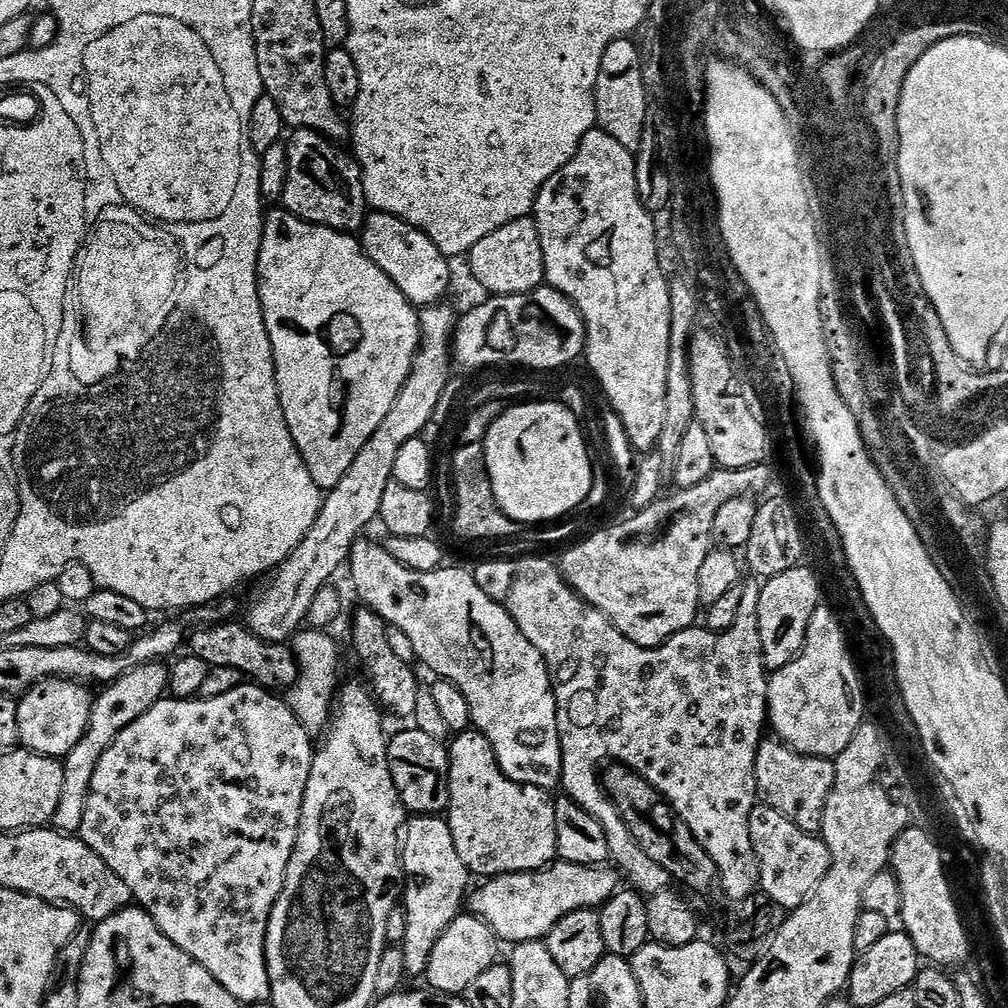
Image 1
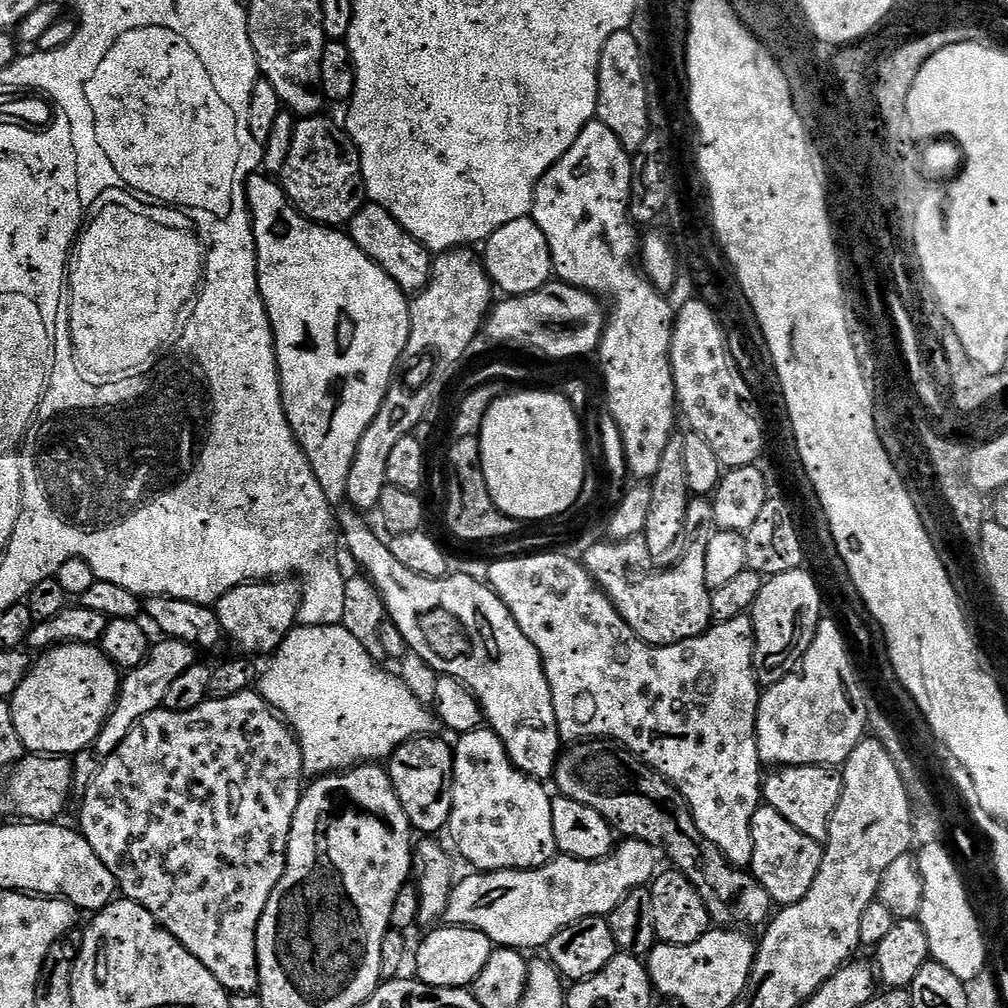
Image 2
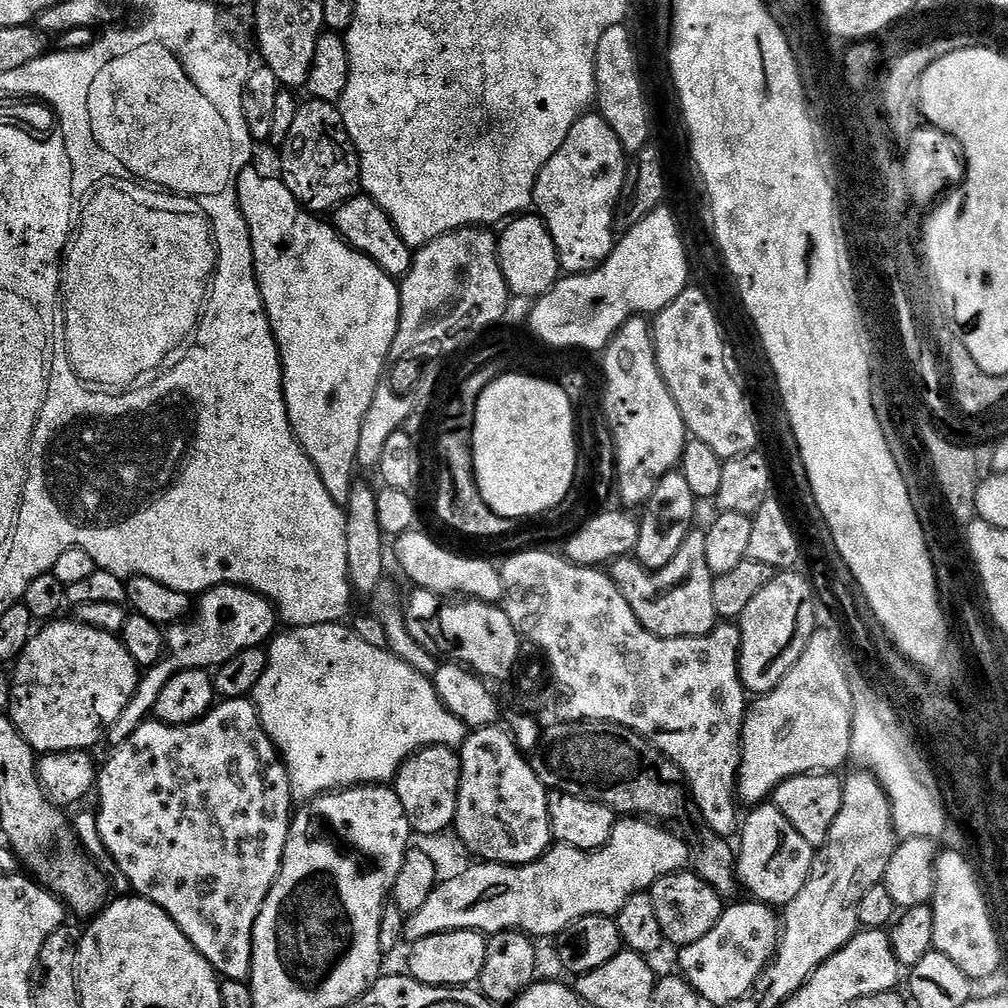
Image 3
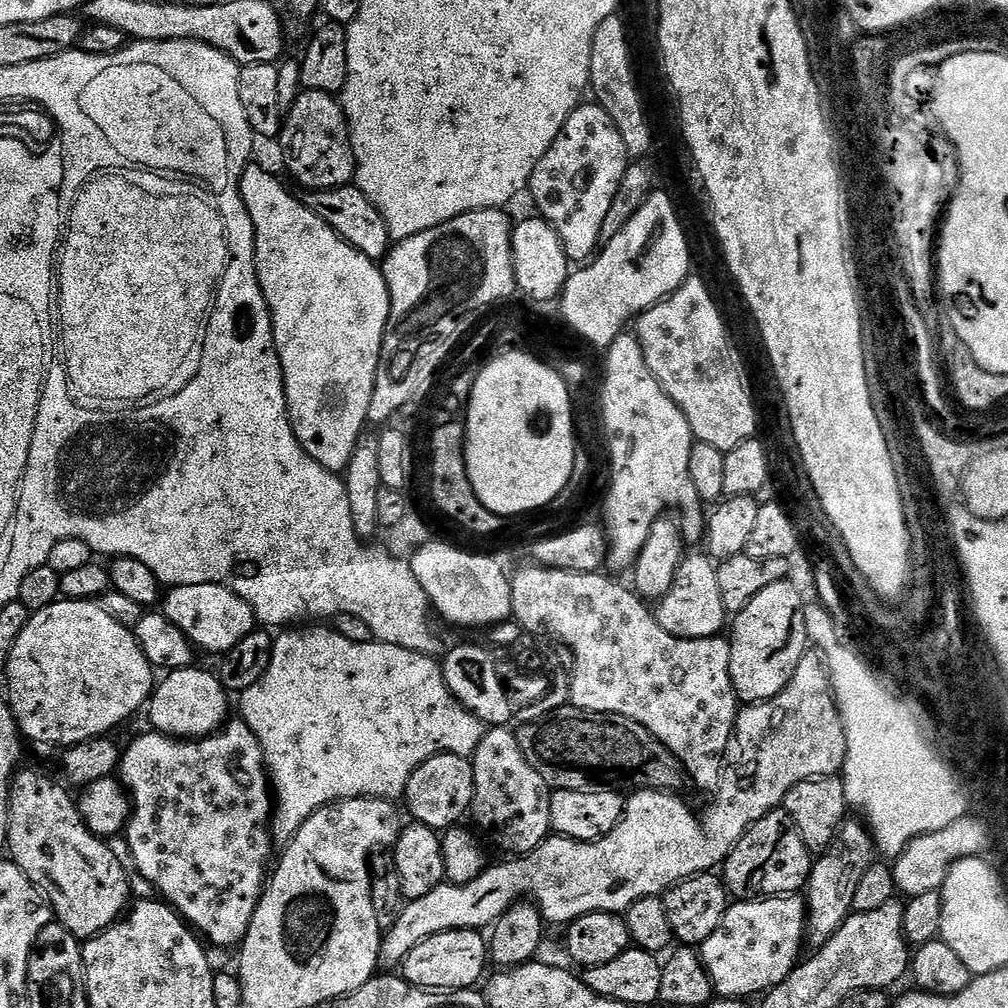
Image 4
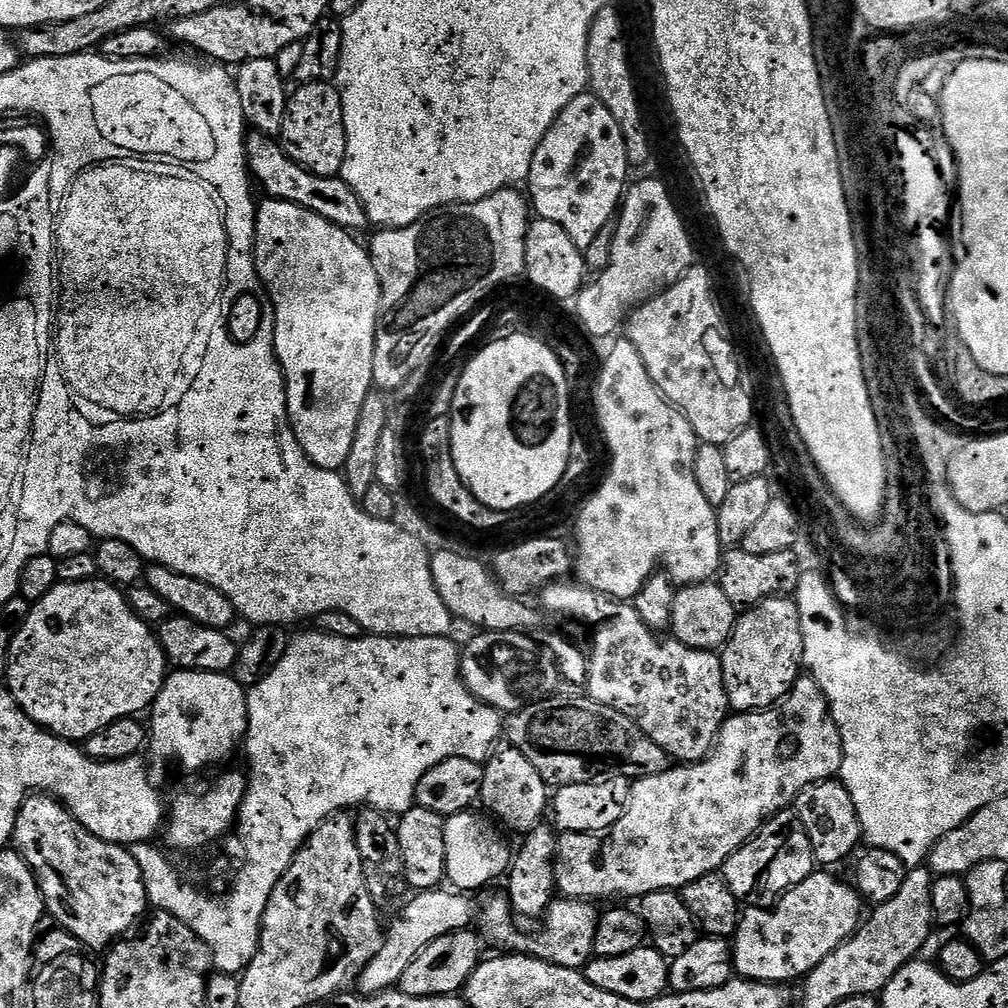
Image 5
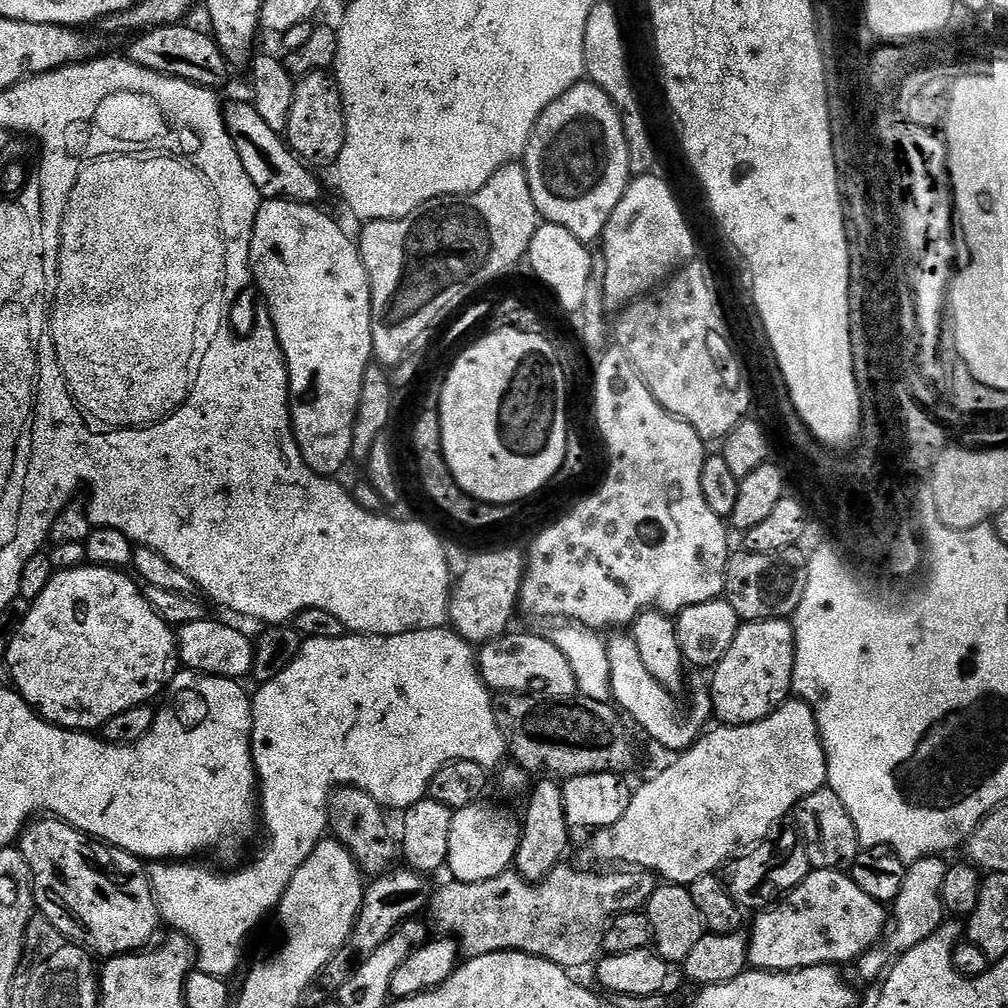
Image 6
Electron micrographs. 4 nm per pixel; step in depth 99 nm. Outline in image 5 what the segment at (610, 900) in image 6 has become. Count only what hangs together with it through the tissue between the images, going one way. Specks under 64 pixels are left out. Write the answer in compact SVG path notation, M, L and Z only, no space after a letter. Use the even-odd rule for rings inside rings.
M504 894L485 902L484 909L481 912L479 909L478 912L478 924L479 920L479 935L487 943L489 940L496 950L511 950L516 954L537 956L539 960L544 960L548 964L557 964L563 968L583 969L584 965L593 959L596 951L596 927L600 917L597 905L587 900L553 899L548 911L542 917L544 925L541 926L540 932L534 933L533 936L516 929L517 921L514 919L512 905Z

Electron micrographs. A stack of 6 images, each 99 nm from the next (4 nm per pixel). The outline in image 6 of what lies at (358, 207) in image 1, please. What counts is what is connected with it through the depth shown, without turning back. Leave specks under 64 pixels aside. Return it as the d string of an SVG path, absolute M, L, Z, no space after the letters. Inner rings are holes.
M327 71L299 77L296 80L294 106L290 106L290 122L286 133L289 148L309 166L332 166L335 165L338 154L342 154L345 138L344 103L335 79Z

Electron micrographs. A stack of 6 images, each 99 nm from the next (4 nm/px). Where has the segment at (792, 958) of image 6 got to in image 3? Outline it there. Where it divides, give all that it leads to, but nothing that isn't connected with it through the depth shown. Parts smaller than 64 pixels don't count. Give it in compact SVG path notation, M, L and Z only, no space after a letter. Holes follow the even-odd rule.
M729 903L722 918L718 918L714 930L710 930L706 938L698 938L698 942L679 949L679 971L705 1005L731 1006L756 985L756 979L763 974L768 963L775 957L776 945L780 943L782 931L777 913L775 916L772 913L775 911L767 904L747 903Z

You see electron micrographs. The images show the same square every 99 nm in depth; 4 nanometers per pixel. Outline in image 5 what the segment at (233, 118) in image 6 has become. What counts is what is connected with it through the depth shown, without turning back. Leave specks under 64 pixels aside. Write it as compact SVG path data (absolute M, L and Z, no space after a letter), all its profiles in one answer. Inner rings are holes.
M249 131L244 141L244 154L248 157L248 171L257 185L265 188L273 200L285 200L317 212L326 222L337 224L353 234L360 234L363 228L369 227L368 215L354 190L339 176L315 176L307 172L298 162L294 162L280 147L273 137L264 136L261 132Z

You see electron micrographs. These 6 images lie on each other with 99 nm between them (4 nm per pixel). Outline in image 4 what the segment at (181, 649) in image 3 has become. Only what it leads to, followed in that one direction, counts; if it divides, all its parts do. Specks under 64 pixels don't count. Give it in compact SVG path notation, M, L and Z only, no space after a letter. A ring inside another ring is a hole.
M221 584L169 587L162 600L162 611L164 617L174 622L174 626L178 626L182 634L186 634L193 649L200 651L201 648L204 652L227 654L234 646L238 646L238 642L242 642L242 638L258 628L251 606Z

